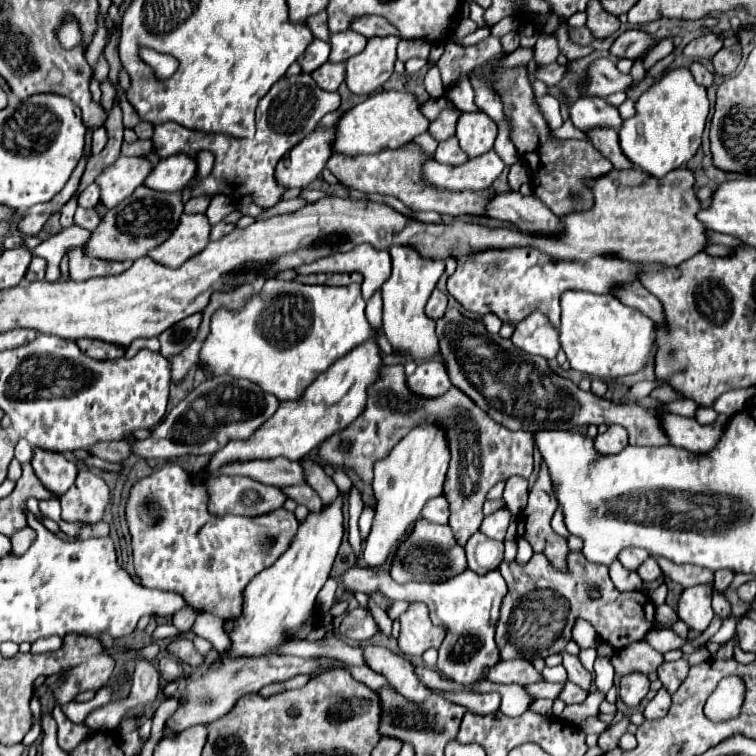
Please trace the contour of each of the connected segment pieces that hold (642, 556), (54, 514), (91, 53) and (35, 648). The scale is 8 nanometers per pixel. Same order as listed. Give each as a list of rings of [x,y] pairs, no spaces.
[[[626,549],[626,551],[622,551],[620,555],[618,555],[618,559],[620,559],[620,563],[626,567],[626,569],[638,569],[646,559],[650,557],[650,553],[646,551],[646,549]]]
[[[46,499],[46,501],[40,501],[40,511],[42,511],[44,517],[54,519],[56,523],[62,521],[62,515],[60,515],[60,501],[58,501],[58,499]]]
[[[98,13],[98,29],[93,37],[91,44],[87,47],[87,51],[85,52],[85,58],[88,61],[90,66],[95,65],[98,61],[98,58],[106,46],[106,42],[108,39],[107,28],[105,25],[105,20],[101,13]]]
[[[48,637],[48,639],[38,639],[32,643],[32,653],[44,653],[44,651],[54,651],[62,647],[64,639],[60,637]]]

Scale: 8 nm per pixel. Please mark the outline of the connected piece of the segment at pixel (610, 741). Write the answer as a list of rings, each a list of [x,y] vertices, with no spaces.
[[[629,716],[624,717],[620,722],[613,725],[610,729],[600,734],[598,738],[598,746],[604,753],[615,749],[618,745],[619,739],[626,733],[630,725]]]

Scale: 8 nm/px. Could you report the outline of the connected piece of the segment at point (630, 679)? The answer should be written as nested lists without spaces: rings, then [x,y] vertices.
[[[632,671],[632,673],[624,675],[620,681],[620,699],[626,705],[636,707],[646,697],[648,689],[650,689],[648,675],[644,675],[640,671]]]

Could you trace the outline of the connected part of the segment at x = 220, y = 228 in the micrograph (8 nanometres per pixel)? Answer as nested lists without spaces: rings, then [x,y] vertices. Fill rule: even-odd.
[[[218,223],[218,225],[214,225],[212,227],[212,233],[210,233],[210,239],[212,241],[216,241],[216,239],[220,239],[220,237],[224,237],[224,235],[228,235],[230,231],[234,231],[236,229],[236,223]]]

